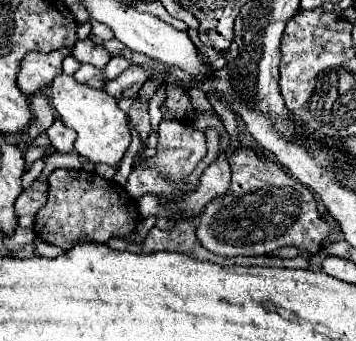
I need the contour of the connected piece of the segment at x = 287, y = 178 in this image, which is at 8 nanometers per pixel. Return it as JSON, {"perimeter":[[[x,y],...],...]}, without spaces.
{"perimeter":[[[239,147],[235,155],[229,159],[231,165],[231,189],[219,197],[213,199],[203,215],[201,215],[201,225],[197,227],[197,237],[201,245],[217,255],[223,257],[235,257],[235,255],[269,255],[279,247],[285,245],[295,245],[301,247],[309,253],[317,253],[321,249],[323,239],[329,233],[329,223],[325,223],[319,217],[317,203],[313,193],[301,185],[297,179],[293,179],[281,165],[277,165],[271,159],[261,159],[253,149],[249,147]]]}

